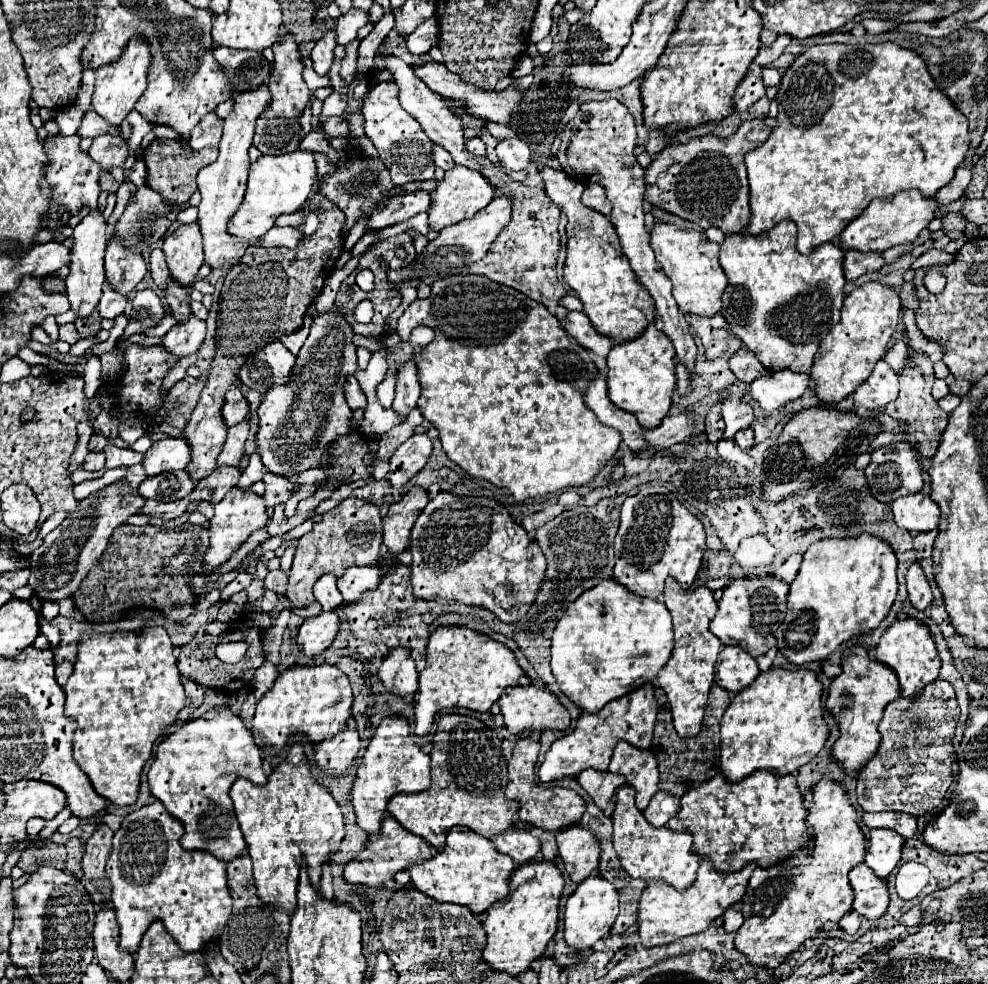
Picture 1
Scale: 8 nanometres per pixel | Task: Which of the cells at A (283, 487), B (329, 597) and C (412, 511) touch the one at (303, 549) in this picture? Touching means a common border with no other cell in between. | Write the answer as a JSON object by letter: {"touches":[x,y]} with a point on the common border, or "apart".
{"A":"apart","B":{"touches":[318,579]},"C":{"touches":[382,528]}}

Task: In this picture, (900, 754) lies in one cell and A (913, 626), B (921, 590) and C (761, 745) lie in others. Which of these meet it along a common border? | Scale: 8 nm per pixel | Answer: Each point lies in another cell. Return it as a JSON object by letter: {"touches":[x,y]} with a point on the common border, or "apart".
{"A":{"touches":[920,691]},"B":"apart","C":"apart"}

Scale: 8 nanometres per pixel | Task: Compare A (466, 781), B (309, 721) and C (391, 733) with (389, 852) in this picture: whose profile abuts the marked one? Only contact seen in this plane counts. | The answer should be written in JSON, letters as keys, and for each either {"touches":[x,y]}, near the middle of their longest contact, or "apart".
{"A":{"touches":[411,831]},"B":"apart","C":{"touches":[381,822]}}

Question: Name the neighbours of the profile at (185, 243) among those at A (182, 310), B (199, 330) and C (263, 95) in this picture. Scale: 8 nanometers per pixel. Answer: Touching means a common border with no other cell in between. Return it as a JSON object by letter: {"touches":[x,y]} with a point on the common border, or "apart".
{"A":{"touches":[176,281]},"B":"apart","C":{"touches":[202,240]}}

